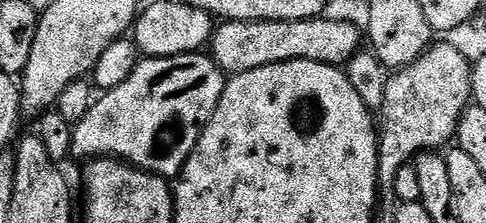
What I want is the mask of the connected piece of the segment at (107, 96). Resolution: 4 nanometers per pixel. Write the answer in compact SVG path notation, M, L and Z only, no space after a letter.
M204 53L175 55L165 59L145 58L122 81L122 85L105 91L93 102L82 121L72 128L72 155L91 161L101 157L115 157L133 167L158 175L162 179L175 180L186 165L190 153L204 131L204 126L216 111L224 92L226 76L216 63Z

